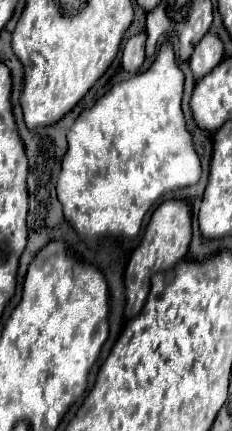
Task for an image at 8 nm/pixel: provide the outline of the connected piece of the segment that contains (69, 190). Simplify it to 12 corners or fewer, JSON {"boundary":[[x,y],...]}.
{"boundary":[[173,44],[71,126],[57,198],[89,244],[197,184]]}

